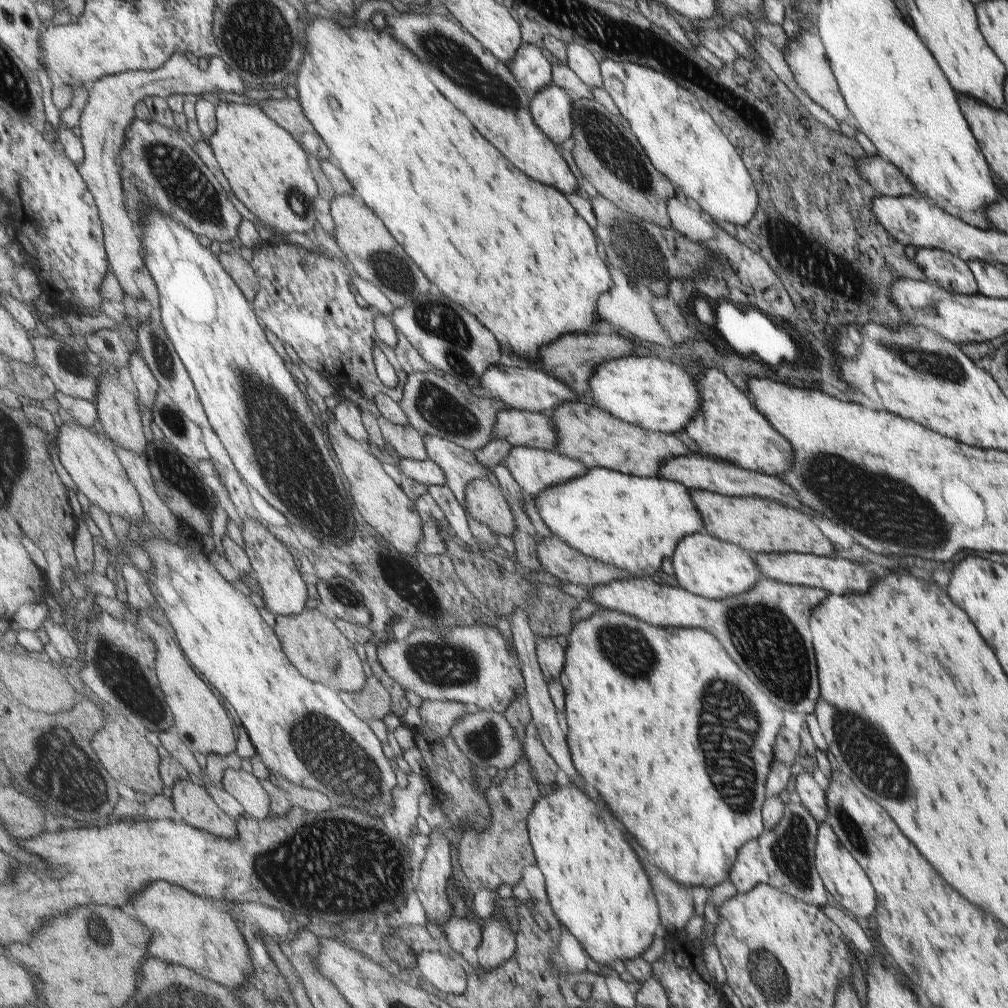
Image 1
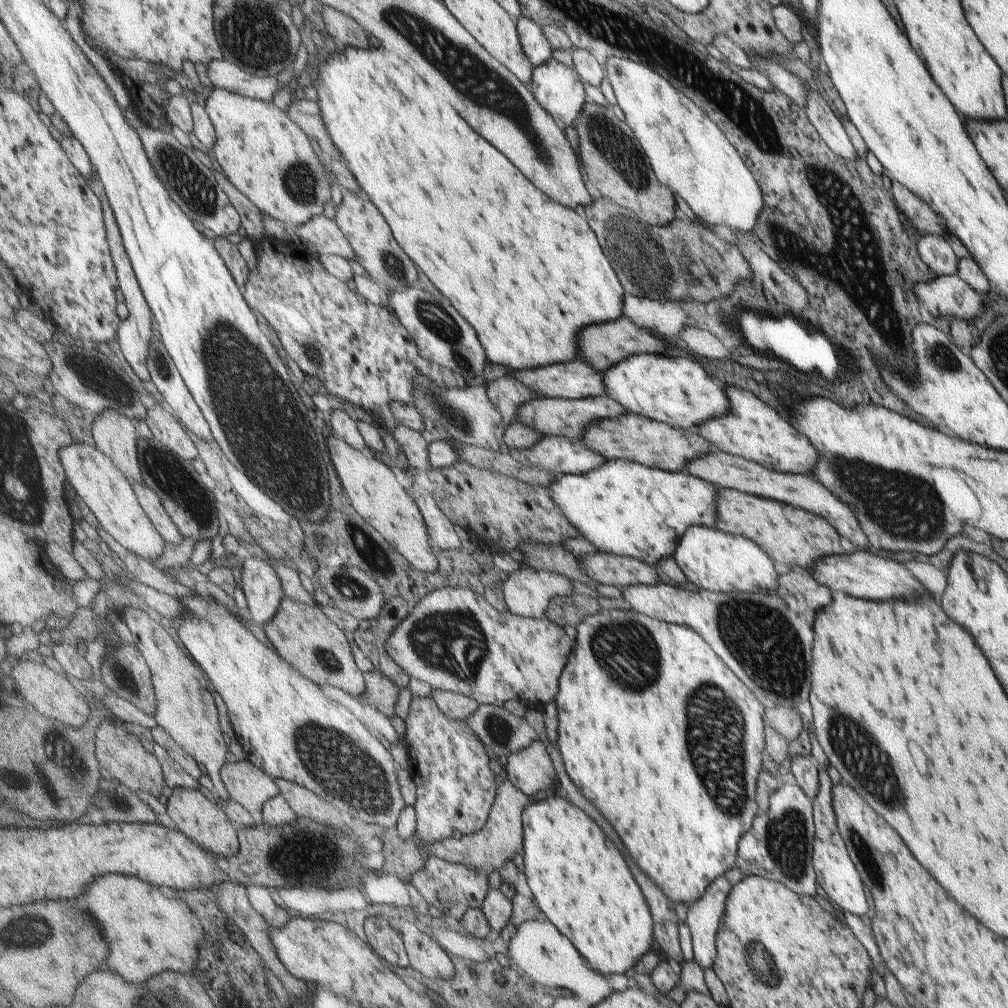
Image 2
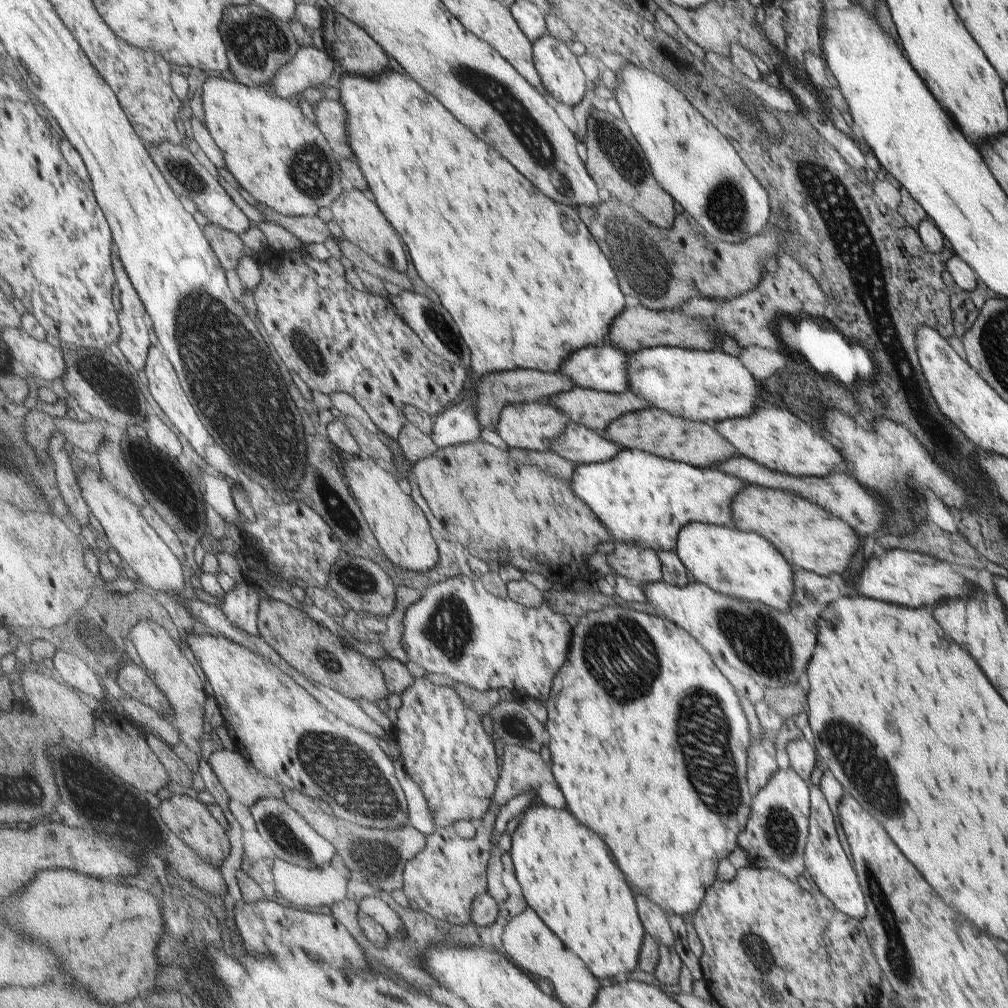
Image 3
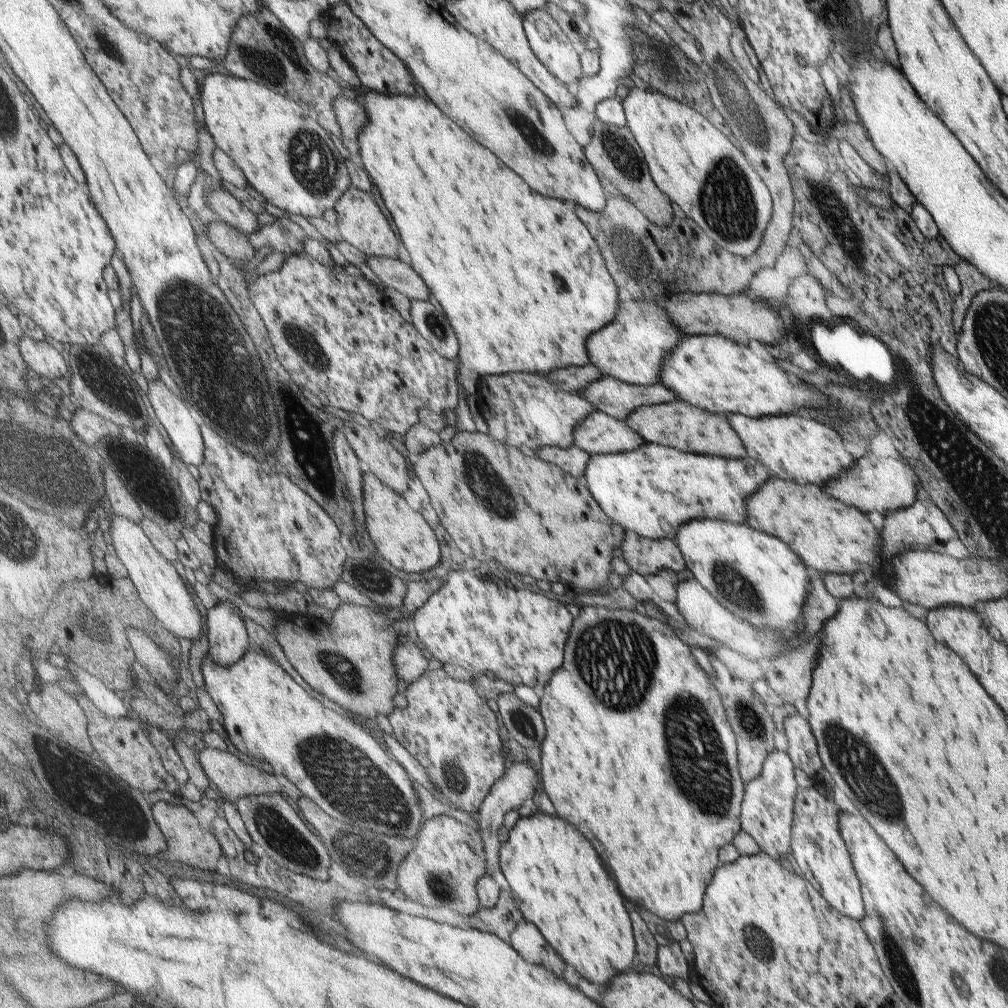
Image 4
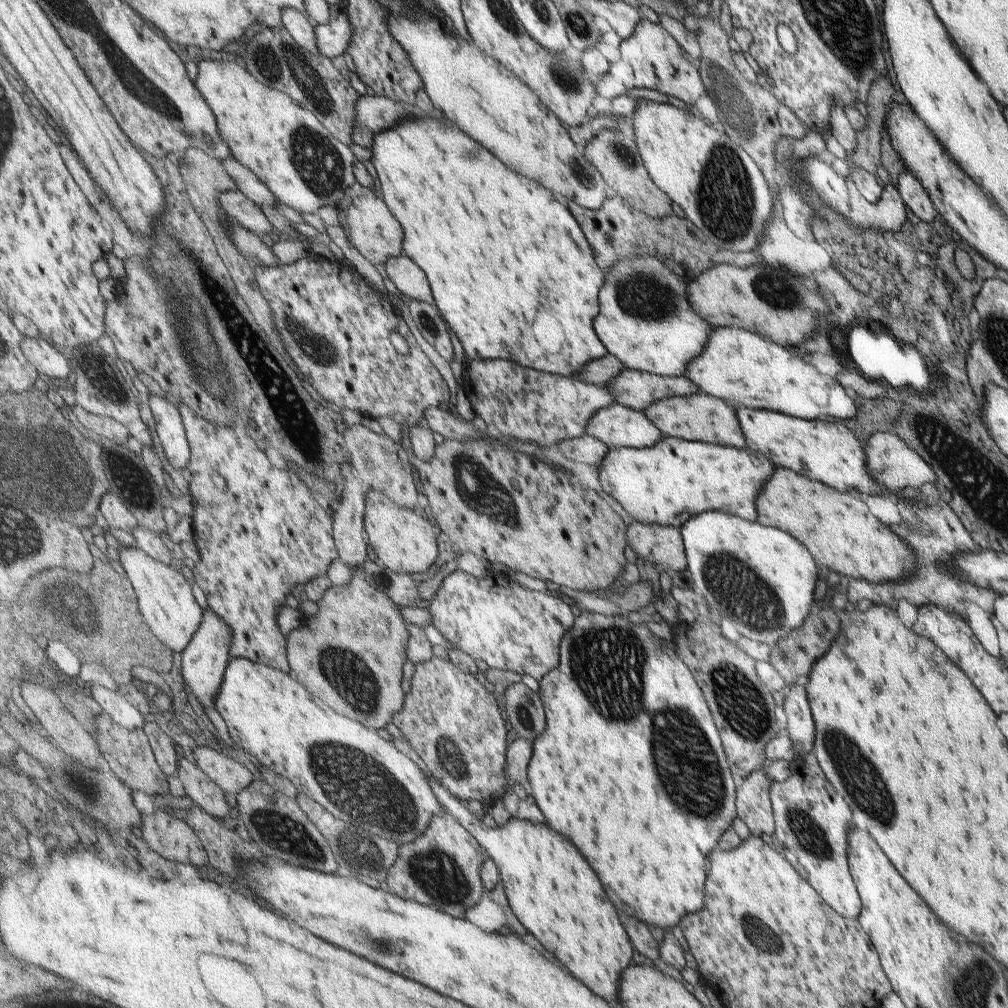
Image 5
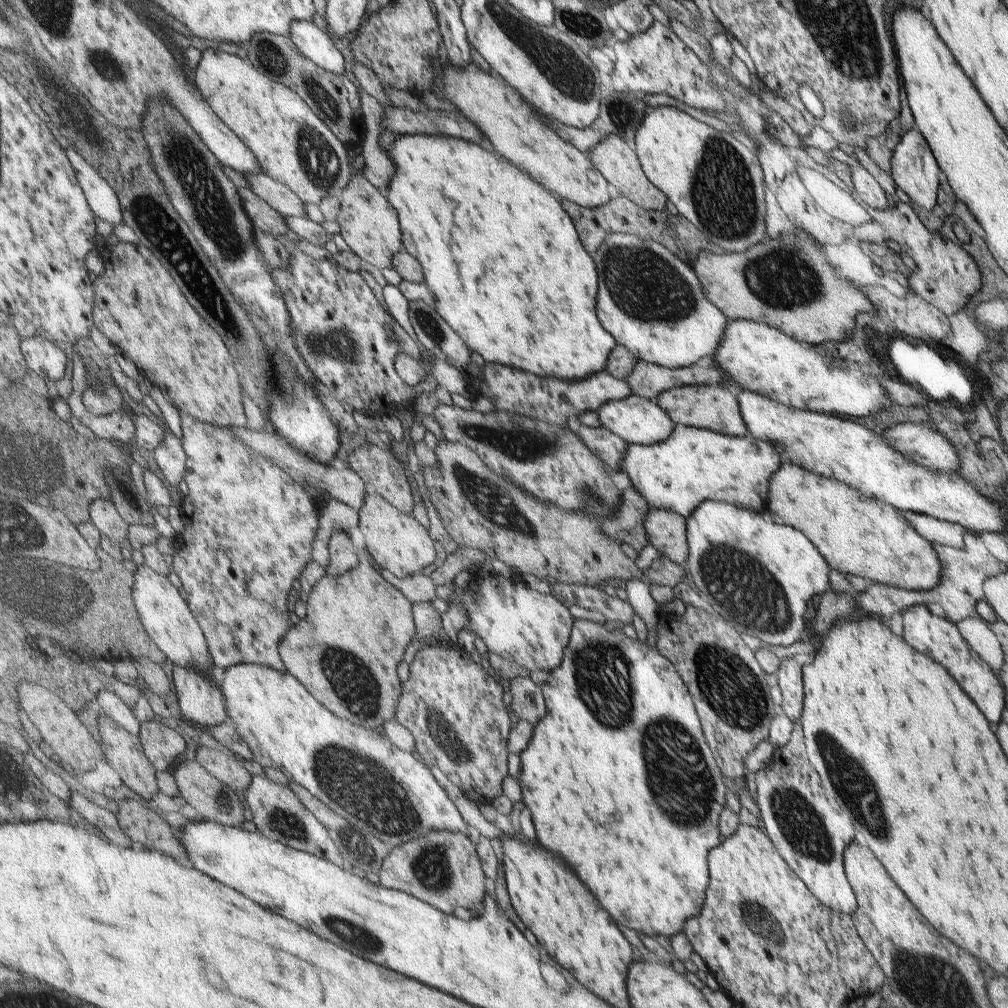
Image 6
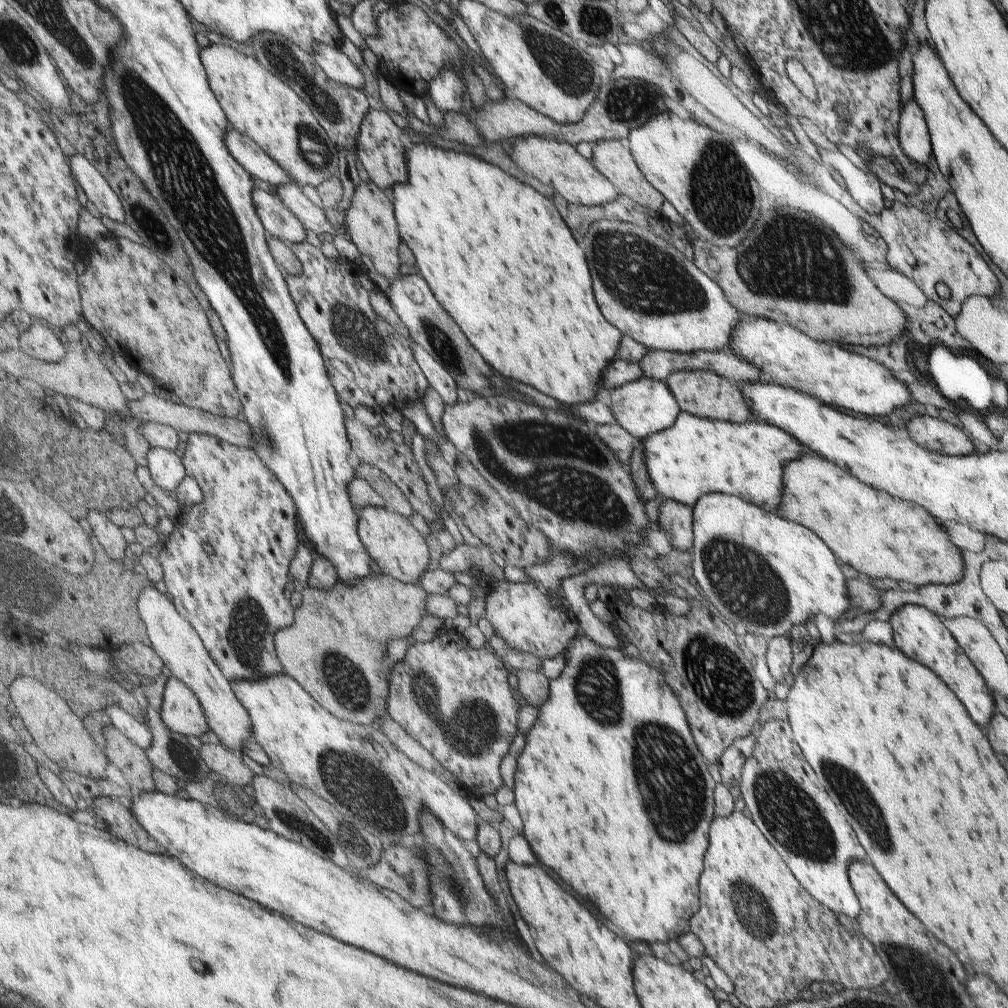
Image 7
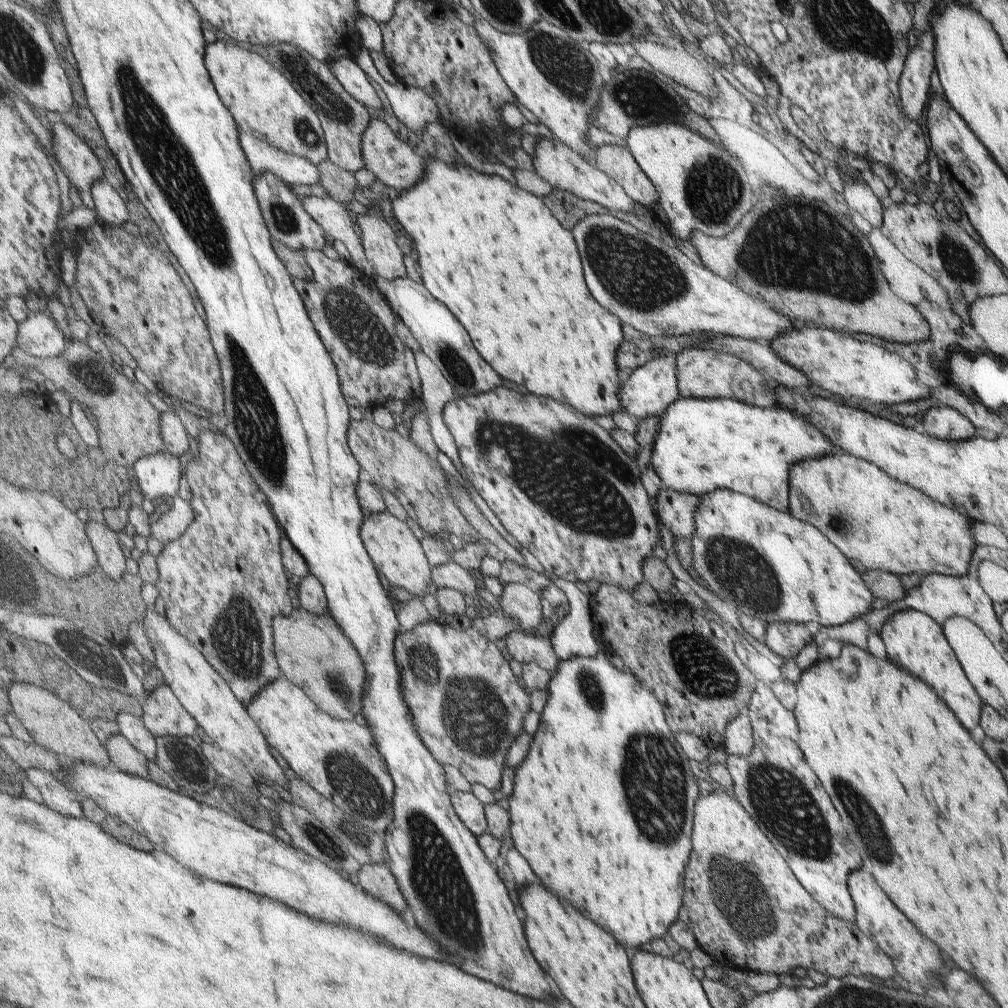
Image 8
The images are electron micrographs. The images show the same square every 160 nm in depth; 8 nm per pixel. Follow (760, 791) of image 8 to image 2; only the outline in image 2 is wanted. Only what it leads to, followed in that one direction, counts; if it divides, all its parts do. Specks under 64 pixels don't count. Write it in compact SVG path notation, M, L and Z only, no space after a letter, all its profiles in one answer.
M823 765L818 766L818 779L818 791L813 797L815 800L813 822L816 824L816 838L813 839L813 868L816 869L817 884L821 885L827 898L835 902L843 912L850 912L863 918L869 908L863 893L863 883L853 862L845 852L845 846L843 846L841 836L839 836L840 832L837 832L838 828L835 828L836 818L833 818L833 812L831 812L831 779Z

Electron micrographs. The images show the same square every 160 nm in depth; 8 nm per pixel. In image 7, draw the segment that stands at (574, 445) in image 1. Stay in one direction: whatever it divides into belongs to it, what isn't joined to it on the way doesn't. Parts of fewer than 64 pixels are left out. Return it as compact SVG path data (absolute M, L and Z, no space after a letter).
M677 371L671 373L664 383L672 392L680 412L716 421L741 424L749 420L752 412L741 394L739 385L709 371Z

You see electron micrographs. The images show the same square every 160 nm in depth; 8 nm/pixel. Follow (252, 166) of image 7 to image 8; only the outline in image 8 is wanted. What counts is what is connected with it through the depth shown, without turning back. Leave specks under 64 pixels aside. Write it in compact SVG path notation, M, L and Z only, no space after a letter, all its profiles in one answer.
M241 133L240 143L255 174L275 173L286 185L318 184L321 168L309 159L275 148L251 133Z

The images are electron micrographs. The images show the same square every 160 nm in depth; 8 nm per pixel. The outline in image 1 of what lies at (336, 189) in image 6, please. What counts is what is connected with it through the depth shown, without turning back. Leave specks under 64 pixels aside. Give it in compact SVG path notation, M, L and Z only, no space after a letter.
M228 98L228 102L217 106L218 129L210 138L213 152L228 176L232 192L236 198L259 220L283 234L302 232L311 235L318 222L316 198L320 195L318 182L311 172L307 150L286 128L273 120L263 108L254 104L241 104L238 98Z

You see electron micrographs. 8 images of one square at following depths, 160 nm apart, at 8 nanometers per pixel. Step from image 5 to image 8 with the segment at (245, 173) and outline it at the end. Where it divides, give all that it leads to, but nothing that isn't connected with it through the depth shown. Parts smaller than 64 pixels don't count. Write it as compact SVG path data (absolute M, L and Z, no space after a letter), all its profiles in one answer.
M310 195L303 197L302 200L305 210L319 222L321 228L347 246L354 265L373 280L377 280L376 270L367 258L357 222L353 222L351 214L347 212L343 203L329 196L318 198Z

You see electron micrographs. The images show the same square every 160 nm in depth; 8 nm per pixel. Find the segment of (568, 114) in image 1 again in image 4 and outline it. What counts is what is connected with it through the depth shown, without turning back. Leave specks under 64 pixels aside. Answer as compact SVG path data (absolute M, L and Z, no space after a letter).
M547 8L533 10L524 17L524 28L540 60L565 84L575 84L585 76L578 48Z

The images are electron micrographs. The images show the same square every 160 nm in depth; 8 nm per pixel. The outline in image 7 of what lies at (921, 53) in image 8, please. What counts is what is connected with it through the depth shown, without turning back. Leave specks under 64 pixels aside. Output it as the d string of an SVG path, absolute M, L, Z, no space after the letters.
M911 98L901 109L900 148L914 165L926 166L932 153L931 137L924 120L923 110Z

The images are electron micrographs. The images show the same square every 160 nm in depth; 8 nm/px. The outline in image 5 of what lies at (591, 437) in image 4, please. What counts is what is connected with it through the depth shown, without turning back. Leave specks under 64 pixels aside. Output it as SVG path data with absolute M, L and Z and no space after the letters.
M613 403L607 408L596 412L587 425L586 433L598 438L607 444L609 448L633 447L634 449L653 446L661 437L660 430L650 420L645 418L642 411L634 411L621 403Z

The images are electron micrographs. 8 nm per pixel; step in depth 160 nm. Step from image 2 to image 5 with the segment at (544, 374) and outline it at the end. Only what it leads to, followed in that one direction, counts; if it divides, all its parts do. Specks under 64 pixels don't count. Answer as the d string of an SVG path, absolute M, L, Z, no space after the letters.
M640 255L633 260L619 262L607 271L606 276L607 283L600 290L601 310L595 327L609 354L619 358L625 369L632 371L662 377L683 375L687 364L703 351L711 332L711 324L691 308L687 300L687 284L673 274L659 258L649 255Z

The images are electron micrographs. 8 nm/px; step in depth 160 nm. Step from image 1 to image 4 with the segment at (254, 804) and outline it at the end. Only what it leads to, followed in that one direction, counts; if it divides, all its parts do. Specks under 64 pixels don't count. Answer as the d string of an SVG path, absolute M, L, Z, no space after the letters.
M205 748L199 756L201 765L204 767L205 773L211 783L216 785L230 801L237 802L241 798L249 797L250 795L269 795L274 793L281 793L295 801L303 796L300 790L286 777L267 774L267 772L259 770L253 764L245 764L239 756L235 756L231 752Z

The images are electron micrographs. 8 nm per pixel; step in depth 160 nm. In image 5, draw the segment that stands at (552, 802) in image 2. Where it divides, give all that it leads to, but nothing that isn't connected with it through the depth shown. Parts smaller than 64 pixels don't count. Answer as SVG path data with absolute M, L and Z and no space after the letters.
M433 776L433 778L428 778L428 781L432 786L433 792L439 797L440 803L444 806L445 812L453 815L464 825L464 827L480 841L481 846L486 850L488 856L495 861L495 864L500 870L500 877L502 878L501 883L506 888L511 908L514 910L516 917L523 922L523 926L525 926L531 934L535 934L535 936L547 946L547 950L553 952L553 954L555 954L555 956L557 956L581 982L589 984L589 988L593 988L593 992L597 992L597 994L603 996L605 1000L615 1000L615 998L619 996L620 980L622 979L623 972L629 968L629 962L631 962L631 956L633 956L633 950L631 950L631 944L629 944L629 939L631 937L627 934L627 930L625 930L625 926L623 926L623 922L621 922L621 918L619 918L619 912L617 912L615 904L613 904L611 898L607 896L607 892L605 892L605 888L603 888L603 884L601 884L597 872L595 872L593 866L587 862L587 858L579 852L579 848L577 848L571 840L567 840L561 832L551 830L551 826L547 826L547 824L533 824L533 822L529 822L529 820L518 819L517 817L511 818L500 827L489 828L489 826L485 826L485 824L481 822L481 819L471 814L465 807L465 803L460 801L439 779Z

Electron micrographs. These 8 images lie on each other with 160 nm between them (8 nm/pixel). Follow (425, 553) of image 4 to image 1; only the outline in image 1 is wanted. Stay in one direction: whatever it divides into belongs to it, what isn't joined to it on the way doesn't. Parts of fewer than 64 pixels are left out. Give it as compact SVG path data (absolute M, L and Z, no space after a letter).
M326 421L326 427L360 520L367 521L373 531L401 552L415 556L417 542L423 538L424 533L423 519L418 508L415 508L403 488L385 472L378 455L369 450L370 446L363 446L361 441L355 440L337 421Z

